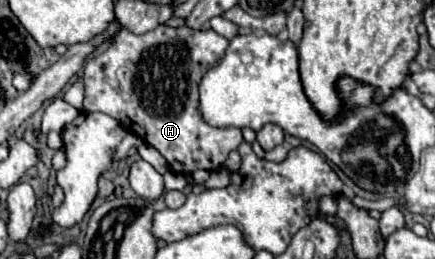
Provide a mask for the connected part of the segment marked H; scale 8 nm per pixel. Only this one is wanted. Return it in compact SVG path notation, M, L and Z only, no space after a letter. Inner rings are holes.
M161 24L139 36L123 28L109 48L89 58L83 68L85 112L103 112L127 124L131 134L141 136L165 156L171 172L189 176L199 168L215 170L231 150L239 148L243 136L239 128L215 128L203 120L197 86L203 74L221 62L227 46L227 38L211 28L193 30ZM173 52L179 54L177 60L171 60Z

